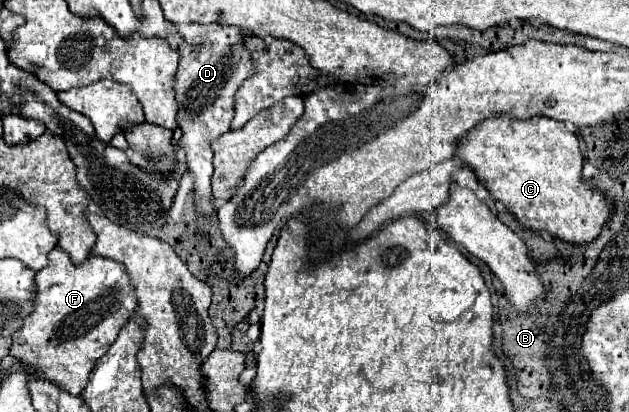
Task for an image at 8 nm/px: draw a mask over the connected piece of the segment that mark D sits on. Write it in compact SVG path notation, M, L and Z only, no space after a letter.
M184 24L184 26L178 26L178 30L184 36L184 42L178 50L180 64L178 64L178 74L174 80L174 94L176 94L176 102L178 102L176 122L178 122L178 128L182 130L182 138L180 138L178 146L182 146L186 150L188 170L194 178L196 212L204 218L212 218L216 214L216 206L214 206L214 196L212 196L212 188L210 188L210 180L214 174L210 146L216 138L220 138L222 134L228 132L228 126L232 122L232 96L236 94L236 86L240 86L240 82L244 82L244 78L248 78L248 74L252 74L252 60L248 58L248 50L244 50L244 46L240 46L242 36L248 32L242 32L236 26L222 26L222 24Z

